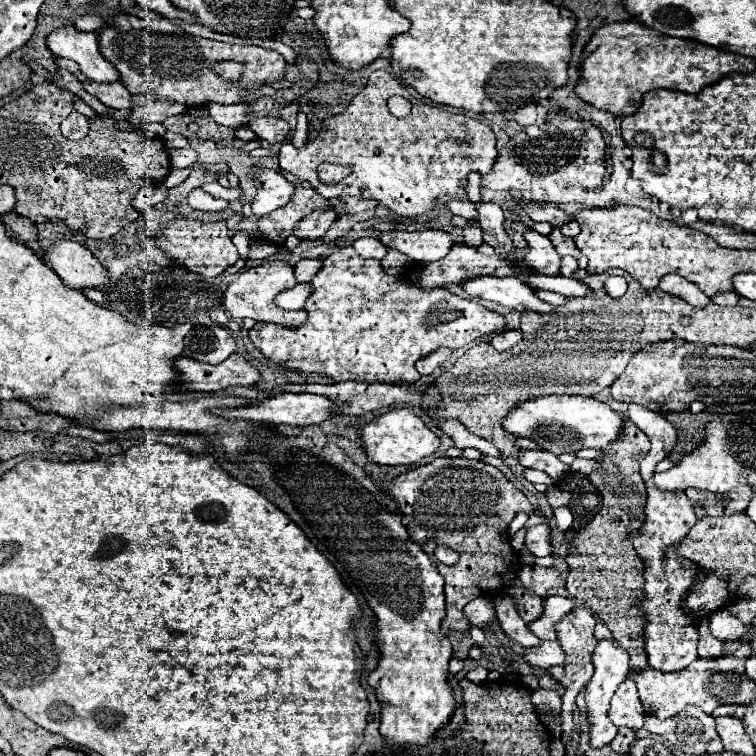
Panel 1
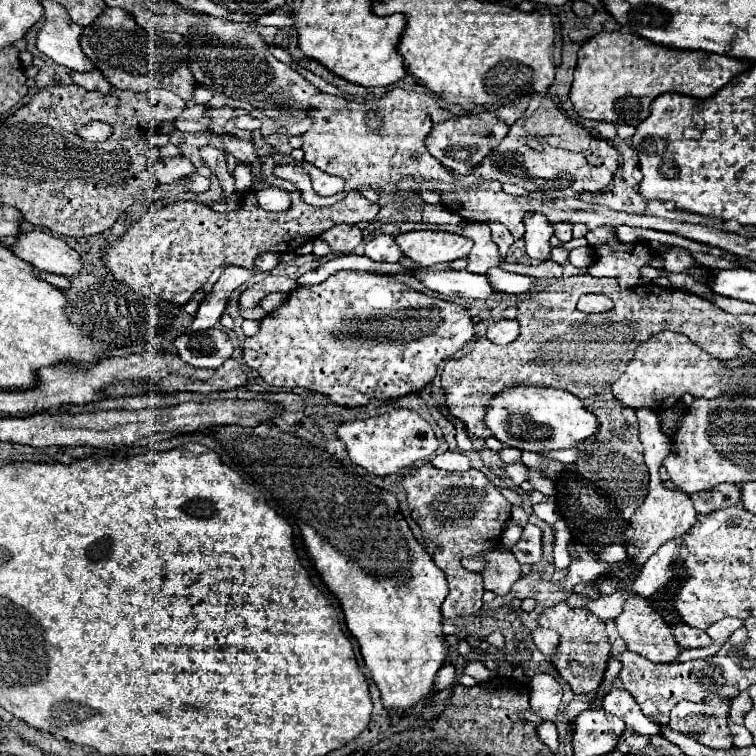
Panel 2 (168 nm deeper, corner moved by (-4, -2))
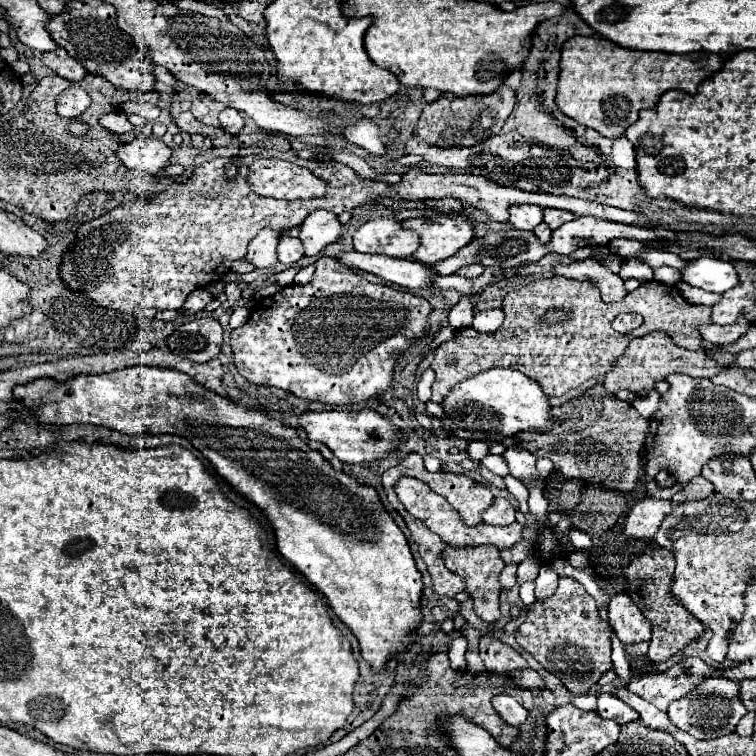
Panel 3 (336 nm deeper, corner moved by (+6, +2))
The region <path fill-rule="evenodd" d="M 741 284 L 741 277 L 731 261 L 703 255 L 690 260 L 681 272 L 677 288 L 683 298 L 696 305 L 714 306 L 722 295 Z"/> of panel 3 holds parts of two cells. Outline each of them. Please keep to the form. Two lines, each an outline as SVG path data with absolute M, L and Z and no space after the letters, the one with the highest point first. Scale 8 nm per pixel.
M709 254L690 260L681 272L681 281L707 292L723 295L739 286L741 277L731 261L726 262Z
M679 281L677 284L679 292L682 293L683 298L696 305L706 305L714 306L722 299L722 294L707 292L707 290L702 290L702 288L697 288L696 286L690 286L688 282Z

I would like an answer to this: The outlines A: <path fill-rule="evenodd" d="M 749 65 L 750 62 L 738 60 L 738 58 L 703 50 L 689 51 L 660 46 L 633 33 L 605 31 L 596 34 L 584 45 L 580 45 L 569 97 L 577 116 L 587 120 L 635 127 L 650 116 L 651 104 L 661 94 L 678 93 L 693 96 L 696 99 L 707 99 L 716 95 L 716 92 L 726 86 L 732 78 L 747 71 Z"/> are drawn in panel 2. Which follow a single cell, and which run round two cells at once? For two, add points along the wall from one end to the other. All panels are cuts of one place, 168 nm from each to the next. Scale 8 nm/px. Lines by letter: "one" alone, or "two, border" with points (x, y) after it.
A: one

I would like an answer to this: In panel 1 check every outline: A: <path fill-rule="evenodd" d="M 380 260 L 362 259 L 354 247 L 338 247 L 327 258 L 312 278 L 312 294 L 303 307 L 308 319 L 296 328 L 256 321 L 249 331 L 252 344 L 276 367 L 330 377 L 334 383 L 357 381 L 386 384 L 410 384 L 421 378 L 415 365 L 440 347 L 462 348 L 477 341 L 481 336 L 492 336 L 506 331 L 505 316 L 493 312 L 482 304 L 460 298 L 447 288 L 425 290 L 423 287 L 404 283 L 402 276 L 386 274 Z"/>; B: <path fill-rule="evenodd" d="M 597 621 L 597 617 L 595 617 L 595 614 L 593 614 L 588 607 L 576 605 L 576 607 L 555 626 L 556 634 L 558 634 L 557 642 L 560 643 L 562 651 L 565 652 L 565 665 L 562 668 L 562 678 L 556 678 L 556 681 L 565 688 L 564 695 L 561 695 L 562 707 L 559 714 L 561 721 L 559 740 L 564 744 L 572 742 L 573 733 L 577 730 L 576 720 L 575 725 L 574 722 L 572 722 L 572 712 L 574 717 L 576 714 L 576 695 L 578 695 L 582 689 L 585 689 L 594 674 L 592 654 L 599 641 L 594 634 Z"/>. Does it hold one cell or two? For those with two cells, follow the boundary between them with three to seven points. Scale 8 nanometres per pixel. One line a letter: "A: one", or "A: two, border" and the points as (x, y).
A: one
B: one

